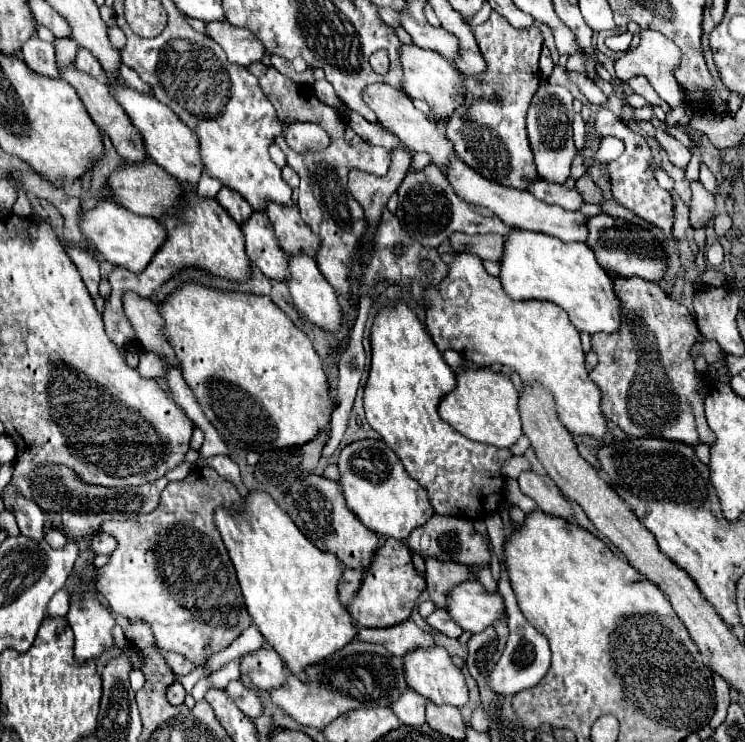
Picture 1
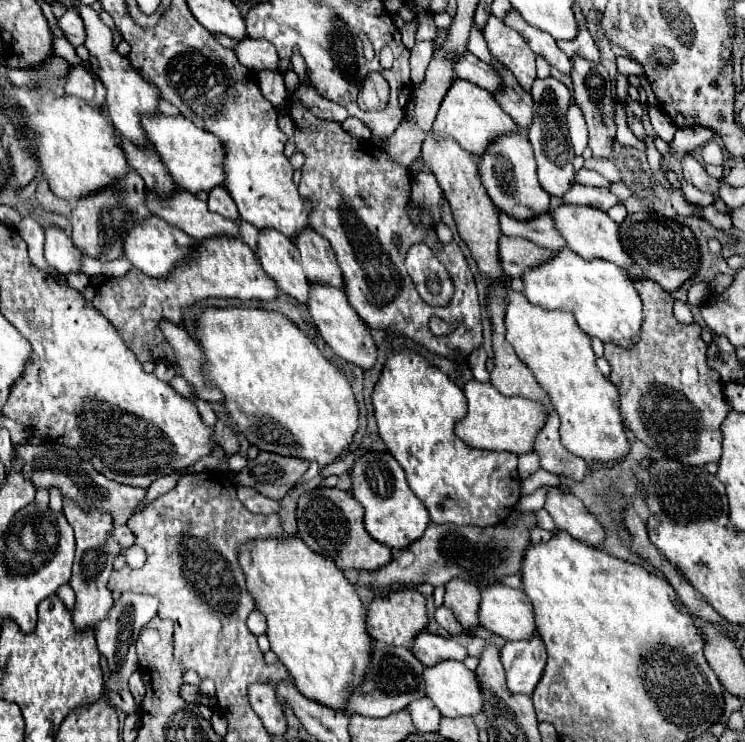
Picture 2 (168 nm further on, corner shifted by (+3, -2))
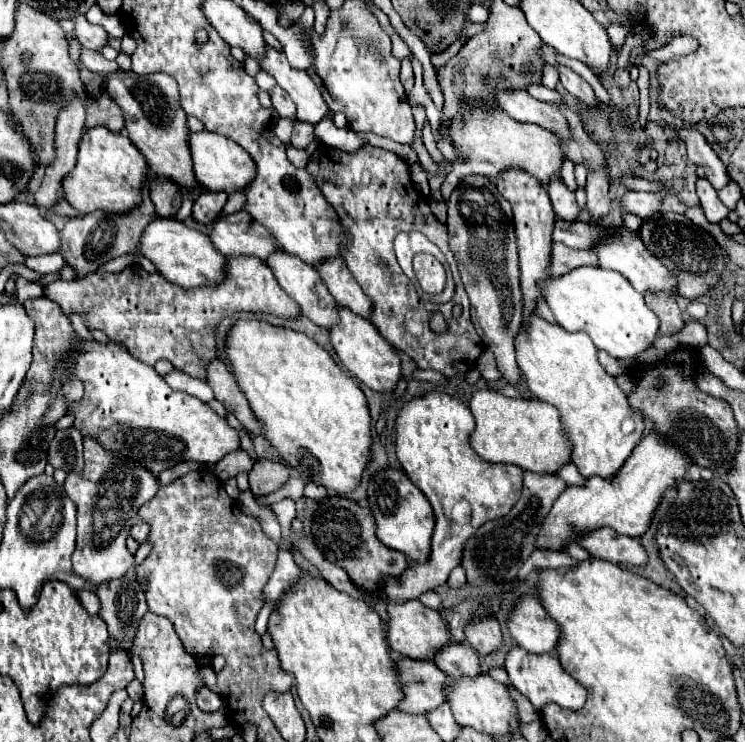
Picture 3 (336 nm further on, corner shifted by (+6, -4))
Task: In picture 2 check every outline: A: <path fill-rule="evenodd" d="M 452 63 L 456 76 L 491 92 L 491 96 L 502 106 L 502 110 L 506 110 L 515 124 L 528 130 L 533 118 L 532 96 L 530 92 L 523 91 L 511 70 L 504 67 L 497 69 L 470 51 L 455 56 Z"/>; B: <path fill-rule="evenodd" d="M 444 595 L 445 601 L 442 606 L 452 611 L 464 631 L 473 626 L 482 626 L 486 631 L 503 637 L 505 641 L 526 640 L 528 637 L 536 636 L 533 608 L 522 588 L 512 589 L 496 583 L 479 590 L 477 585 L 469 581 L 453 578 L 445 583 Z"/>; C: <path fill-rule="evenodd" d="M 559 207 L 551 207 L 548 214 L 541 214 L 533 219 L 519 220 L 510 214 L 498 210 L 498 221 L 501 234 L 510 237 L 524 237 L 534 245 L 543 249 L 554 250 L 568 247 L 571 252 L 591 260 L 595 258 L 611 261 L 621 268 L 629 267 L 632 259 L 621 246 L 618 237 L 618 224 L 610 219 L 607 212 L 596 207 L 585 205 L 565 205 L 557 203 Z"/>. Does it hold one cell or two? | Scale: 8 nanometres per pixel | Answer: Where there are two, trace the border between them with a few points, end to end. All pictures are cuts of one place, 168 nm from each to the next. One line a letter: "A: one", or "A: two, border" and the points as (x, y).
A: two, border (498, 69), (497, 72), (501, 77), (501, 86), (496, 91), (491, 92)
B: two, border (480, 590), (476, 612), (480, 625)
C: two, border (548, 214), (553, 227), (561, 235), (566, 245)

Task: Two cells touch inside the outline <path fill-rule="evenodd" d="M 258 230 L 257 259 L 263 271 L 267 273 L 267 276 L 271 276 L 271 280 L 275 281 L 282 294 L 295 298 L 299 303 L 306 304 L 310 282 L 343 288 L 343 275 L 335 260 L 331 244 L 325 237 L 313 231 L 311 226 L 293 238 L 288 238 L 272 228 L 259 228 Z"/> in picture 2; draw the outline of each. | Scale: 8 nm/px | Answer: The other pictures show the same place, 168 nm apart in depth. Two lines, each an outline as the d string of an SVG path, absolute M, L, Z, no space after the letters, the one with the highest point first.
M308 226L290 238L300 254L301 265L309 282L343 288L343 275L335 253L325 237Z
M272 228L258 230L256 256L261 268L271 276L282 294L306 304L310 282L303 272L299 251L280 231Z

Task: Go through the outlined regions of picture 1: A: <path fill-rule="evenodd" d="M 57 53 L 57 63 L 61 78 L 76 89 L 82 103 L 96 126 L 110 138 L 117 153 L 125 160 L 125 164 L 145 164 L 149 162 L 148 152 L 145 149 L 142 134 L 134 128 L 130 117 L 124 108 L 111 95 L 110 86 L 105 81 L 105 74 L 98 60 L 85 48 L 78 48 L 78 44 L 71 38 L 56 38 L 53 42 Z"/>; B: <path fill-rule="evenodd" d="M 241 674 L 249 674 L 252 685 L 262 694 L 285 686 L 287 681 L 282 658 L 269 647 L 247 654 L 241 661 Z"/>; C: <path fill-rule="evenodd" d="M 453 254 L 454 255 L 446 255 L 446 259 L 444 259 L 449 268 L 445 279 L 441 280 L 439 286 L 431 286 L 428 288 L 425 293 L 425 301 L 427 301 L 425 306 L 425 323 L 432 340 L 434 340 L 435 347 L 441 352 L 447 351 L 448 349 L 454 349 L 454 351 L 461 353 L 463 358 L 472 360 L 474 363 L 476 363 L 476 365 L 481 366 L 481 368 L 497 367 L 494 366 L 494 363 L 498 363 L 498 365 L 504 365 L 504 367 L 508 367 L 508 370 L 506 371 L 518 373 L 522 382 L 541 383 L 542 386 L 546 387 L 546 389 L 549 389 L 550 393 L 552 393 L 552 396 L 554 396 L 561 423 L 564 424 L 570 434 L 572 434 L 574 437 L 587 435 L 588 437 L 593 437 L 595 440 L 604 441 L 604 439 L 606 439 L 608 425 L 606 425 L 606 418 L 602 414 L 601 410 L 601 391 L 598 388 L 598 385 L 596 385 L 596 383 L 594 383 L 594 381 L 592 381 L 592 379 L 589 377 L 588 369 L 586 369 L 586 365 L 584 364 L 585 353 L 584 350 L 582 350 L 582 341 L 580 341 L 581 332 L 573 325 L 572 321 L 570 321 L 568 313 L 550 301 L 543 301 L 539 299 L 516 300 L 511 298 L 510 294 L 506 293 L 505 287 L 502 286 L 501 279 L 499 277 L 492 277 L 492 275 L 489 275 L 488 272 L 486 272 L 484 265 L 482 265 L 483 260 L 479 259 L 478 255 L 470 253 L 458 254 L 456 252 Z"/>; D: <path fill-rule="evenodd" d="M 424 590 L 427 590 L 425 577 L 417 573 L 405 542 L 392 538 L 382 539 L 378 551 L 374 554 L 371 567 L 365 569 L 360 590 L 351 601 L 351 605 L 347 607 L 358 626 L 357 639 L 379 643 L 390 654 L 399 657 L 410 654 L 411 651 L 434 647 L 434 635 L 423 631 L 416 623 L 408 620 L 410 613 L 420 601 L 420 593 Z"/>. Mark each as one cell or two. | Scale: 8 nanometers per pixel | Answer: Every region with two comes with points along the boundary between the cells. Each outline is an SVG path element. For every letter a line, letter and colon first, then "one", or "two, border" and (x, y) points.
A: two, border (79, 48), (74, 55), (73, 64), (79, 70), (104, 81)
B: one
C: one
D: two, border (407, 620), (386, 627), (364, 627), (360, 625), (358, 627)

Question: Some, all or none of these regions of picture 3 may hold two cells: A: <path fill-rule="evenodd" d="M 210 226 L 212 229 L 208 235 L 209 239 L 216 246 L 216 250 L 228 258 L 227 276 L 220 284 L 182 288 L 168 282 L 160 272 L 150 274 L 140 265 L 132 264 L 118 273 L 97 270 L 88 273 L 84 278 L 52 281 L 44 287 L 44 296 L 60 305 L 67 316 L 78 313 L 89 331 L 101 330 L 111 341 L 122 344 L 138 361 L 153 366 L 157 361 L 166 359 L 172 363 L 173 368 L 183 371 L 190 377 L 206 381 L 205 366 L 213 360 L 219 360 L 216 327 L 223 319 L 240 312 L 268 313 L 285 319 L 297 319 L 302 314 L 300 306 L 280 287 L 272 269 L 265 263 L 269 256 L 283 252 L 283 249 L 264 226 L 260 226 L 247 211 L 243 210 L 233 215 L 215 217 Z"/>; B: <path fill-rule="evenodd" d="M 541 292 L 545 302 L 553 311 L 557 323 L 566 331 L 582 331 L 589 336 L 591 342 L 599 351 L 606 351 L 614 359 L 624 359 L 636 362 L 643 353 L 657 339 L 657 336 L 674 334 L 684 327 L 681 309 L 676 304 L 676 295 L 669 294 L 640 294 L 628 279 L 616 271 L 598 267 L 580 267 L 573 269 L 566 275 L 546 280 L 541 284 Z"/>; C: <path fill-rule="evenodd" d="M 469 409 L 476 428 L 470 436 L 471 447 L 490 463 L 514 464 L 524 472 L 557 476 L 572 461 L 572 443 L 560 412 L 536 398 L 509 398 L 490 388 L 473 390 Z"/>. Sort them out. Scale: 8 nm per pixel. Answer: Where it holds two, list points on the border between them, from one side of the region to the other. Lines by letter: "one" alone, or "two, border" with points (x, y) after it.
A: two, border (228, 258), (248, 255), (260, 258), (264, 262)
B: two, border (643, 296), (646, 304), (658, 317), (659, 328), (657, 335)
C: one

